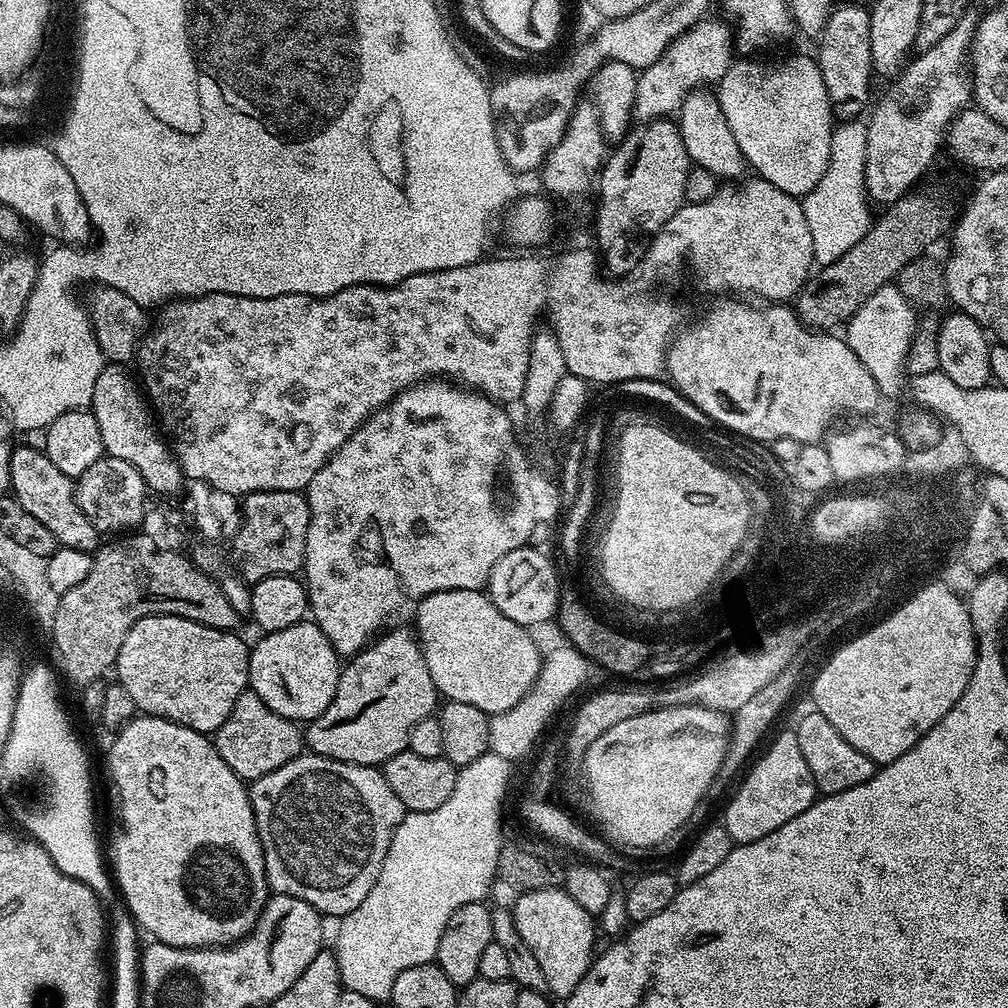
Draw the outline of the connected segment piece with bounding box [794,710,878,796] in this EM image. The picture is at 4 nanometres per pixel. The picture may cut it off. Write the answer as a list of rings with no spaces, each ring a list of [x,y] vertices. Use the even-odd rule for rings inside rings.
[[[809,710],[800,721],[794,725],[794,731],[798,738],[798,750],[802,750],[802,758],[806,758],[806,766],[812,775],[812,781],[816,783],[816,791],[820,796],[830,794],[842,794],[842,790],[850,790],[850,786],[862,786],[870,782],[870,778],[876,773],[878,765],[862,750],[854,750],[821,712]]]

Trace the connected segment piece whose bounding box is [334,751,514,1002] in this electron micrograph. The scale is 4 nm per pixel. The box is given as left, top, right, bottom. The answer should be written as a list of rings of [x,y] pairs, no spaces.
[[[491,751],[484,752],[482,758],[470,762],[464,768],[457,771],[454,794],[450,794],[450,798],[446,798],[446,802],[442,802],[442,806],[438,806],[438,810],[408,812],[405,815],[403,822],[398,826],[394,838],[390,842],[384,865],[374,882],[374,886],[370,890],[370,894],[366,894],[364,901],[353,912],[349,912],[347,916],[339,921],[340,933],[336,936],[334,951],[336,961],[340,967],[340,982],[347,991],[366,994],[366,998],[377,1002],[387,1001],[391,997],[394,982],[398,978],[398,974],[402,974],[402,970],[410,970],[419,964],[431,964],[435,961],[438,942],[442,938],[442,930],[446,930],[446,922],[450,922],[453,914],[462,906],[479,904],[485,899],[484,895],[487,894],[488,887],[492,884],[492,879],[497,879],[498,876],[498,861],[502,847],[502,839],[500,840],[500,815],[504,812],[504,799],[508,796],[508,783],[512,780],[512,768],[514,768],[513,761],[507,760],[506,757],[500,757]]]

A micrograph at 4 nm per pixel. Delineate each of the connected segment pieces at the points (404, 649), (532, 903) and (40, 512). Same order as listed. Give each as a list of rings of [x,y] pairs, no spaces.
[[[411,627],[396,628],[393,632],[388,632],[384,637],[373,639],[370,646],[356,653],[351,657],[340,669],[340,681],[336,687],[334,698],[330,702],[330,706],[326,706],[326,710],[322,714],[318,714],[318,718],[307,721],[306,724],[306,744],[310,749],[311,755],[325,756],[331,760],[338,762],[346,762],[347,764],[367,764],[369,766],[382,766],[390,758],[394,758],[394,754],[405,751],[410,738],[410,730],[414,730],[414,726],[418,726],[418,722],[422,722],[427,716],[433,715],[438,708],[438,693],[434,686],[434,678],[430,678],[430,670],[424,661],[424,652],[420,649],[419,639]]]
[[[560,886],[524,890],[517,896],[520,897],[516,900],[514,915],[518,934],[522,934],[522,942],[530,946],[534,958],[538,958],[542,974],[546,974],[547,991],[556,998],[574,994],[578,982],[582,982],[594,959],[592,947],[598,937],[594,918]]]
[[[13,447],[8,458],[8,469],[11,495],[15,496],[28,513],[34,514],[34,518],[38,518],[38,522],[42,522],[42,526],[46,526],[50,534],[54,534],[57,545],[77,548],[83,552],[92,552],[97,547],[97,530],[79,508],[73,477],[62,474],[62,470],[58,470],[58,466],[50,462],[45,452],[39,447]]]

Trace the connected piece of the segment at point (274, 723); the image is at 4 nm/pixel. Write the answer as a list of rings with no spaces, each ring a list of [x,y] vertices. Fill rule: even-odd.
[[[251,690],[238,694],[238,702],[234,702],[234,710],[214,734],[216,753],[238,774],[240,779],[251,782],[262,778],[262,774],[270,774],[278,770],[278,766],[286,766],[294,757],[305,751],[306,744],[302,739],[302,728],[297,721],[282,718],[282,714],[274,714],[262,698]]]

